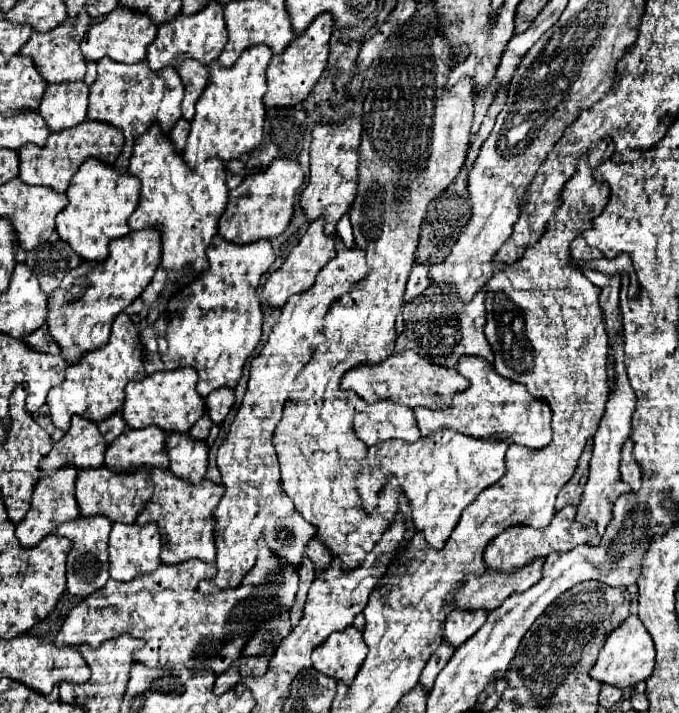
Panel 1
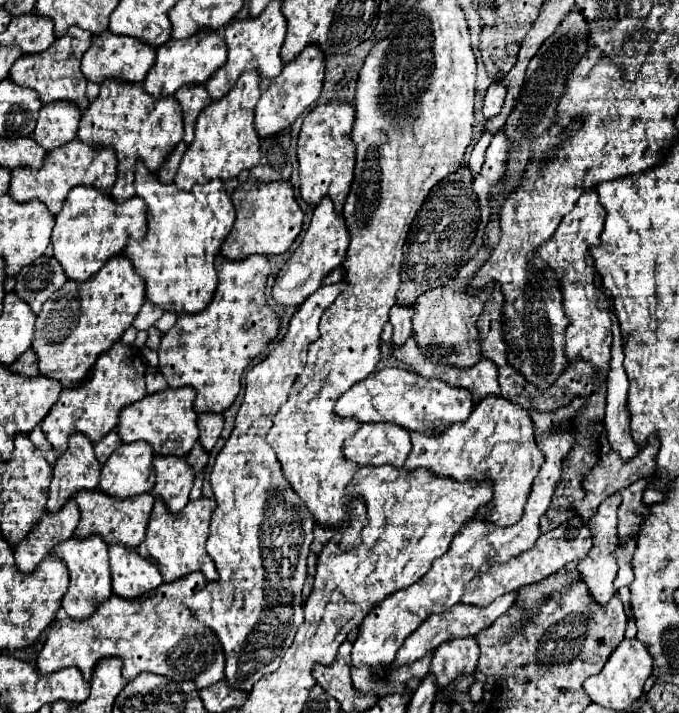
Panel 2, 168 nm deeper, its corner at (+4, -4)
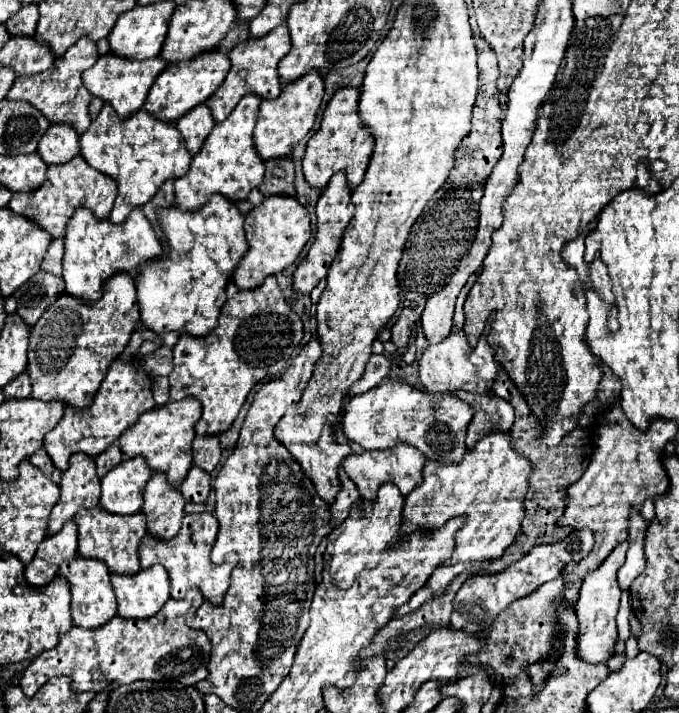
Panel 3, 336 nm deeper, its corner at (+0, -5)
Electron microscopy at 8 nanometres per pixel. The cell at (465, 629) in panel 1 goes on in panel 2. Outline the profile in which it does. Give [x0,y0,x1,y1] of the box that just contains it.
[429,637,479,687]

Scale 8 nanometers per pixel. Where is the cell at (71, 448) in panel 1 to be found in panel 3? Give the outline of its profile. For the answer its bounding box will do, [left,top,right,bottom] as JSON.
[49,454,99,534]

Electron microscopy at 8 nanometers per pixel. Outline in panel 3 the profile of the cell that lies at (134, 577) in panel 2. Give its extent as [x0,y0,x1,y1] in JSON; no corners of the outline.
[111,564,169,618]

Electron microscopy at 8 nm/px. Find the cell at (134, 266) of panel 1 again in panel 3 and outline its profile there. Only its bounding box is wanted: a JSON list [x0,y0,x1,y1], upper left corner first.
[27,272,139,408]

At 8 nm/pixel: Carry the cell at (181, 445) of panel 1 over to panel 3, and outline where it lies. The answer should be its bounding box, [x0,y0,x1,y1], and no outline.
[143,472,187,538]

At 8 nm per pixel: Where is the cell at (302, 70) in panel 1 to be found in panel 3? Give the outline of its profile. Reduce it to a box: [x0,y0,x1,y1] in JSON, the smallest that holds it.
[253,70,325,160]

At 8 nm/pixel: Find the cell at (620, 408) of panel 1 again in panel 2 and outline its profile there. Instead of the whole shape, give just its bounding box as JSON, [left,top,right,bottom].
[577,497,621,605]

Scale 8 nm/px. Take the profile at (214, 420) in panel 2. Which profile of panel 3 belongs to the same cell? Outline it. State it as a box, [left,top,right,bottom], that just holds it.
[193,436,221,472]

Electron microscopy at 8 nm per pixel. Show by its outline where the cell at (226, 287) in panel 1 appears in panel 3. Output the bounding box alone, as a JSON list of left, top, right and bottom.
[169,276,303,434]

